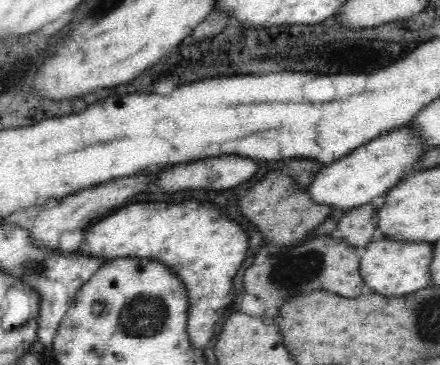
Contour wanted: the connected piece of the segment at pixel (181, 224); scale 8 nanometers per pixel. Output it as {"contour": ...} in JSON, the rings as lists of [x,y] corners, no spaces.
{"contour":[[[195,200],[185,202],[154,202],[131,204],[107,218],[103,215],[89,225],[85,244],[79,252],[112,261],[130,256],[160,260],[187,286],[189,320],[187,334],[191,347],[204,349],[213,338],[213,326],[222,312],[234,306],[235,298],[229,296],[237,270],[244,263],[249,248],[248,232],[229,218],[225,210],[199,204]]]}

